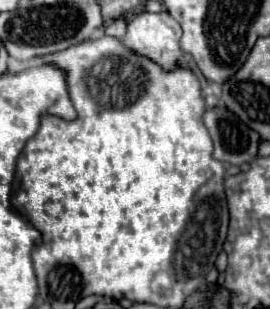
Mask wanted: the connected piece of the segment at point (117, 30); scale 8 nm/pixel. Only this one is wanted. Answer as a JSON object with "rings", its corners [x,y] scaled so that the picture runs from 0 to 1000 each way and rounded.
{"rings":[[[426,61],[419,74],[404,74],[389,87],[389,113],[419,113],[419,120],[441,120],[441,126],[456,126],[463,100],[470,100],[470,68],[463,61]]]}

